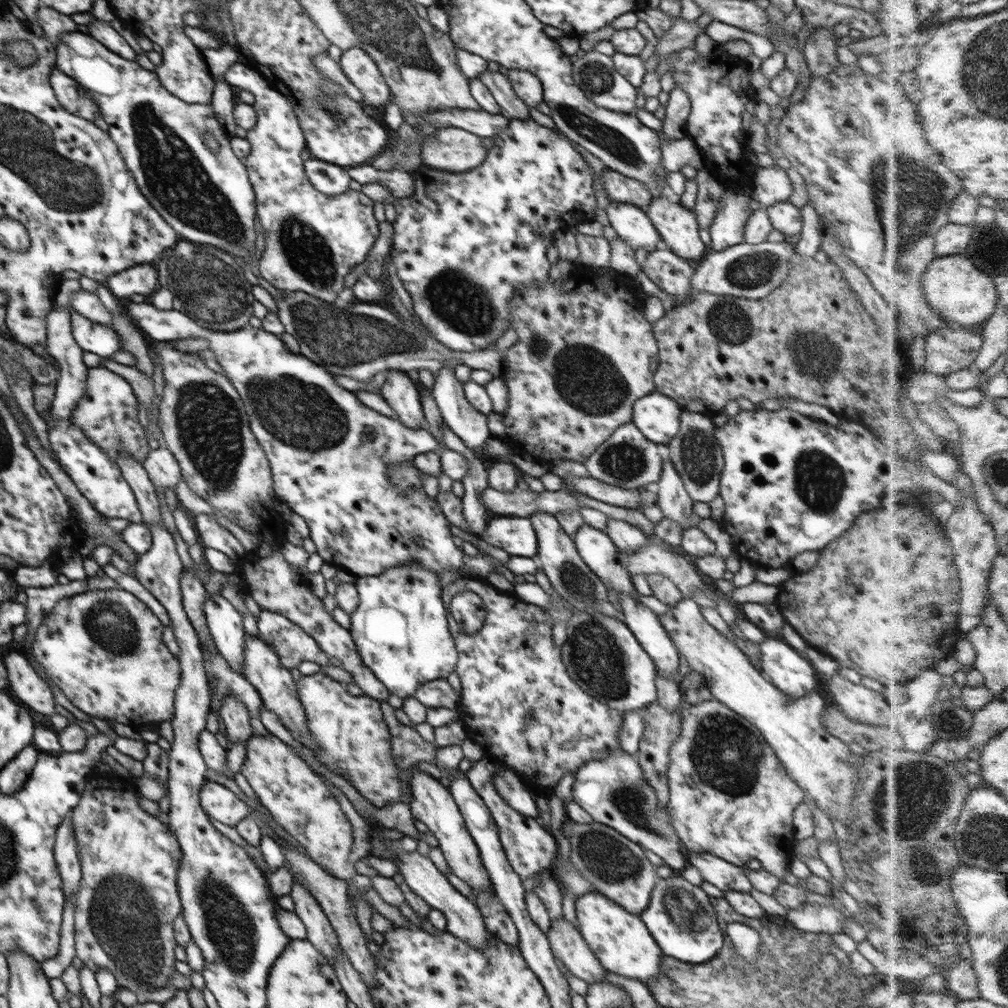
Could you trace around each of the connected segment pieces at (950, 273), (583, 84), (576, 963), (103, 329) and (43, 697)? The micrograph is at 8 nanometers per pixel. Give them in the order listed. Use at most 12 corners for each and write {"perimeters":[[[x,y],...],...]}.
{"perimeters":[[[938,256],[924,276],[945,320],[973,328],[997,314],[997,280],[966,256]],[[589,51],[572,78],[598,108],[634,114],[637,88]],[[563,916],[546,933],[551,952],[586,983],[604,983],[600,965]],[[70,312],[83,351],[108,357],[123,350],[112,326]],[[25,651],[2,654],[7,689],[26,708],[52,716],[52,689]]]}

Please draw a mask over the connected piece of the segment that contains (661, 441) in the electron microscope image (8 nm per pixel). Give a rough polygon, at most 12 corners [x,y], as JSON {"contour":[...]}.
{"contour":[[654,390],[636,400],[631,422],[664,449],[683,410]]}

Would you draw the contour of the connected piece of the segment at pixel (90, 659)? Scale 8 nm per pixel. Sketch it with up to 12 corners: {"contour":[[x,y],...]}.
{"contour":[[62,598],[30,652],[76,708],[172,720],[179,660],[146,599]]}

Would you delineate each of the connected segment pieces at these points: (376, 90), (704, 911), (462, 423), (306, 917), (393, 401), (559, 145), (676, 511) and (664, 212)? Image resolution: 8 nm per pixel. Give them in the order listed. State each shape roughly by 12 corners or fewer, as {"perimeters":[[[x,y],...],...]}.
{"perimeters":[[[350,48],[341,70],[365,98],[363,106],[385,112],[390,103],[386,84],[373,58]],[[659,878],[640,918],[663,955],[708,962],[724,946],[709,896]],[[443,366],[431,393],[444,424],[482,452],[487,415],[467,401],[454,369]],[[294,879],[289,895],[307,940],[334,966],[339,941],[314,895]],[[386,370],[382,398],[403,425],[424,428],[418,387],[403,371]],[[510,119],[465,173],[422,163],[390,258],[421,324],[474,352],[593,219],[563,133]],[[665,449],[657,506],[682,530],[693,501]],[[665,195],[646,214],[674,255],[700,263],[709,249],[695,213]]]}

